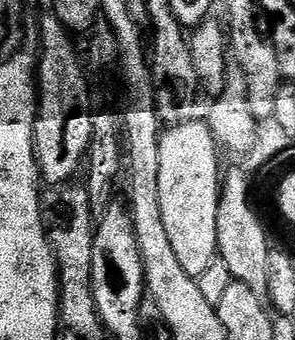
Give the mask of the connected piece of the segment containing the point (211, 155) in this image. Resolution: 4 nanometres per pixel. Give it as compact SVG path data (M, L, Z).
M201 121L168 128L159 141L159 209L163 209L163 225L179 265L194 277L207 273L207 265L218 258L217 214L223 170L217 164L217 155L217 141Z

